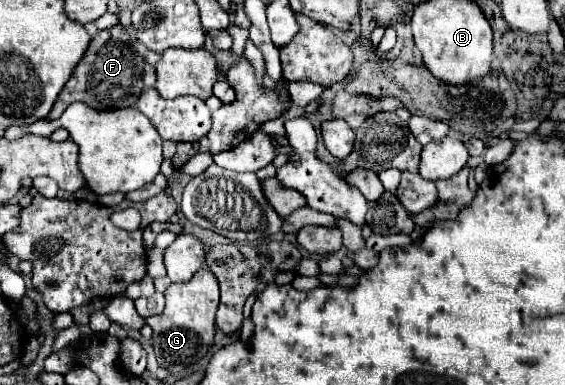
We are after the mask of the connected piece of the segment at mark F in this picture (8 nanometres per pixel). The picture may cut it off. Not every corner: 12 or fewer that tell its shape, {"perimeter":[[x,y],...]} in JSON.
{"perimeter":[[118,23],[92,37],[48,117],[132,107],[146,59]]}

